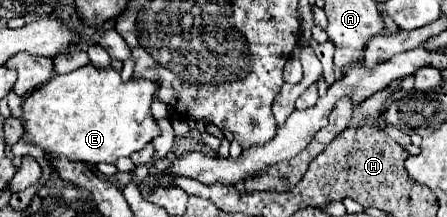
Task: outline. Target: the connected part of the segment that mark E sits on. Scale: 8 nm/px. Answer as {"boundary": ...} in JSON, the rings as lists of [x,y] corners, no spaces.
{"boundary":[[[92,63],[78,67],[72,73],[56,75],[48,83],[34,89],[24,101],[24,121],[26,121],[26,137],[38,145],[42,151],[50,155],[62,155],[72,161],[82,163],[116,163],[120,157],[130,157],[134,151],[140,151],[146,143],[160,135],[160,127],[150,113],[152,99],[158,91],[158,83],[144,79],[122,81],[120,71],[108,67],[100,69]]]}

